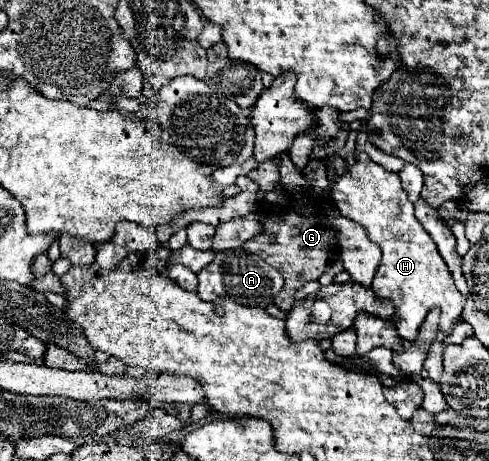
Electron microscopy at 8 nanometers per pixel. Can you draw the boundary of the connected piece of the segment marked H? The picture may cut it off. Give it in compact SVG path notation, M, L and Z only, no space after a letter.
M360 157L356 165L348 165L344 175L336 175L332 165L328 167L328 179L332 181L332 199L336 203L336 209L340 211L342 217L348 217L356 223L360 223L366 229L366 235L372 243L378 243L382 249L382 261L378 267L378 273L374 277L372 289L376 293L378 299L384 301L392 301L394 303L394 315L392 315L392 323L398 329L398 335L402 339L414 341L418 335L418 329L424 321L424 317L428 315L430 309L440 309L442 317L440 317L440 331L450 335L460 319L460 309L464 309L464 297L462 293L456 289L452 273L448 271L446 261L442 259L442 255L438 253L436 243L432 241L432 237L428 235L428 231L422 227L422 223L416 219L414 215L414 207L408 201L406 191L402 189L402 183L398 179L398 173L390 173L384 167L372 163L368 157Z

